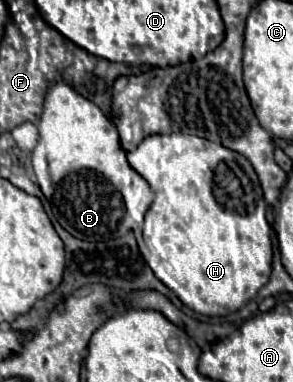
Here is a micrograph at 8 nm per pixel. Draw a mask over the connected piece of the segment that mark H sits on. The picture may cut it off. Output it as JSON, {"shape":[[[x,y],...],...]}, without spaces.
{"shape":[[[155,134],[155,136],[147,136],[133,152],[127,154],[129,164],[149,182],[151,190],[155,192],[155,200],[151,204],[151,208],[145,214],[145,224],[143,224],[143,240],[145,250],[141,250],[141,256],[146,264],[152,269],[153,273],[171,292],[175,292],[175,296],[191,310],[205,314],[208,317],[221,316],[225,317],[229,312],[239,310],[245,302],[255,299],[259,288],[263,284],[267,284],[269,274],[271,274],[271,258],[273,258],[273,250],[271,250],[271,226],[265,220],[265,212],[267,212],[267,204],[263,198],[263,190],[259,184],[259,178],[251,166],[251,162],[247,158],[243,158],[241,154],[217,144],[217,142],[209,142],[205,138],[199,136],[187,136],[187,134]]]}

